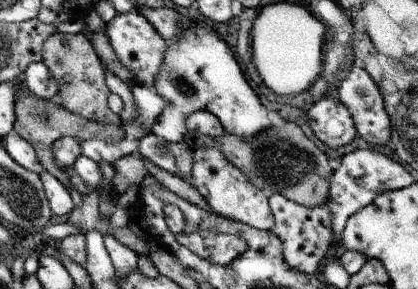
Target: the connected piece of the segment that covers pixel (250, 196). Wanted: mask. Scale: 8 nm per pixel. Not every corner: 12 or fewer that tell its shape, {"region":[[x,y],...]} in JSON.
{"region":[[190,148],[192,184],[221,217],[270,231],[269,195],[219,149]]}

